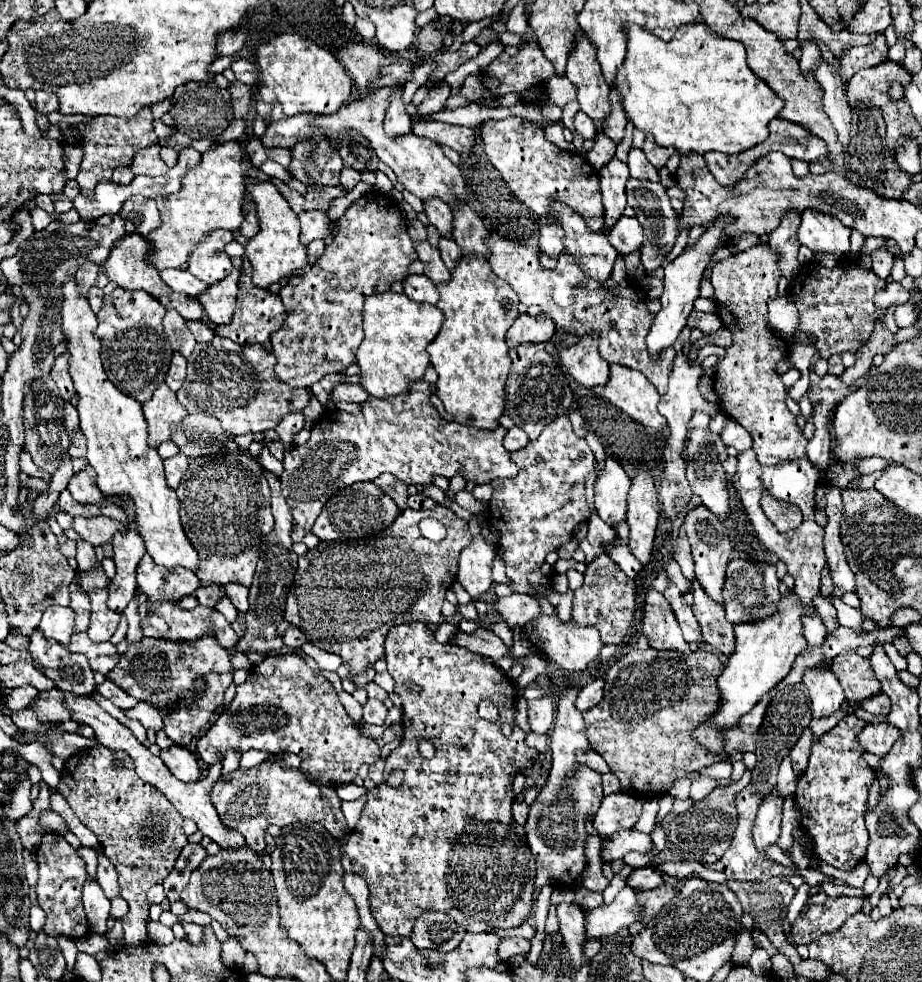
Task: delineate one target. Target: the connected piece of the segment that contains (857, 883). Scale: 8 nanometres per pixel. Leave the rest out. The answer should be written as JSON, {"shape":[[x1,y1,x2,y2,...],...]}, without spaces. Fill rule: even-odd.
{"shape":[[863,860,863,862,853,870,853,872,849,872,849,874,845,874,845,872,835,874,835,878,845,880,845,882,847,882,849,886,853,886,853,888,863,888,867,876,869,876,869,866,865,864,865,860]]}

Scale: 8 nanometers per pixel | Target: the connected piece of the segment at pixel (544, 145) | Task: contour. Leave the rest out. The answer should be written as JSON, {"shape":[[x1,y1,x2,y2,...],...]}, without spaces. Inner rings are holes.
{"shape":[[523,118,489,120,483,122,479,130,489,162,501,172,507,186,525,206,529,206,535,214,545,216,549,212,549,202,559,200,579,212,591,230,603,232,599,176,581,154,561,150,545,138,541,126]]}

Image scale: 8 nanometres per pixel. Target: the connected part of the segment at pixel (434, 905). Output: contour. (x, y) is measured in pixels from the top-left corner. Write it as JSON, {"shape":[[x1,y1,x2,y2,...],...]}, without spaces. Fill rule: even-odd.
{"shape":[[411,622,411,624,401,624,393,630,389,630,387,640,385,640,385,662,387,662,387,670,395,680,395,692,401,696,403,700,403,740,399,750,393,750,387,756,387,764,385,764,385,776,389,776,393,770,401,770,403,772,403,782,401,786,393,788,387,782,383,782,381,786,373,788,367,792,367,802,365,808,361,812,361,820,357,822,357,826,351,830,351,834,347,836,347,842,343,846,345,854,349,856,351,864,353,864,353,872,359,874,367,886,369,886,369,904,371,904,371,914,379,926,379,930,387,936,411,936,415,920,419,918,419,914,423,910,437,910,437,912,445,912,447,916,451,916,459,926,463,926,467,932,491,932,493,928,513,928,519,926,521,922,525,922,531,916,531,906,533,906,533,882,535,882,535,858,527,846,527,838,525,838,525,830,523,826,513,826,513,816,511,816,511,806,513,806,513,778,527,768,529,762,533,762,539,752,535,748,529,748,525,744,525,732,521,728,517,728,517,724,513,722,513,704,517,700,517,688,515,682,509,680,501,670,497,670,494,663,487,663,476,653,465,648,457,648,457,646,449,646,449,644,439,644,433,640,433,632,421,624,421,622],[405,680,415,682,417,686,421,686,419,692,411,692,403,686],[481,700,493,700,495,706,499,708,501,718,495,724,489,724,487,720,483,720,477,714,477,704],[421,740,429,740,435,746,435,756,431,760,423,758,419,754,419,742]]}

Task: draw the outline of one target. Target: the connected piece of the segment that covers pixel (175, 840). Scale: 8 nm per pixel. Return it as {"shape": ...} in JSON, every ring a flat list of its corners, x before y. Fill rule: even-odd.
{"shape":[[101,744,73,754,61,770,57,788,77,818,99,838,103,854,119,872,121,896,129,904,129,912,121,918,125,944,147,942,145,916,149,914,149,904,145,894,153,884,161,884,169,876,187,844,181,828,183,816,159,790,135,774,133,760,127,754,113,752],[113,762,119,762,119,766,113,768]]}

